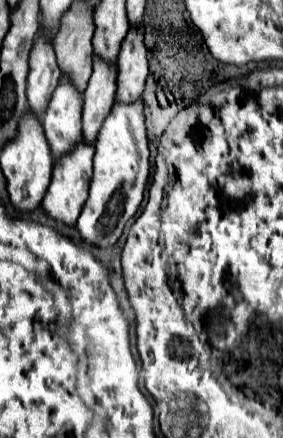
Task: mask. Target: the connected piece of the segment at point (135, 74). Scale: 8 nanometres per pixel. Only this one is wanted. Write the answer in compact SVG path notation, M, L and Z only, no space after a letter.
M129 30L117 60L117 92L115 100L131 104L141 98L147 78L147 58L143 46L143 30Z

